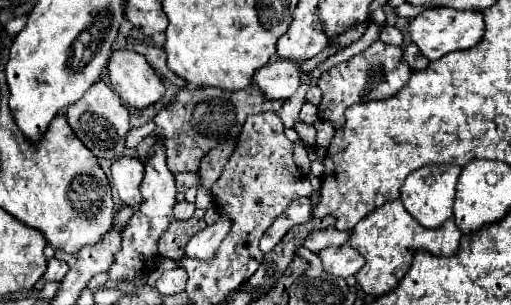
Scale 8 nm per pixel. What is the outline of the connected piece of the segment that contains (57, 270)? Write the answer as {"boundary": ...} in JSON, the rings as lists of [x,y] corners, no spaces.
{"boundary":[[[54,257],[54,259],[48,261],[48,269],[44,273],[44,281],[60,281],[66,271],[68,271],[68,265],[62,259]]]}

